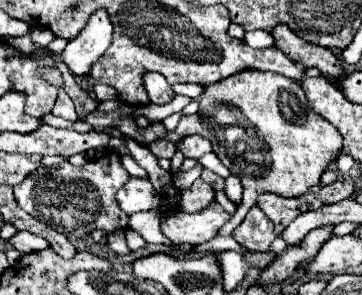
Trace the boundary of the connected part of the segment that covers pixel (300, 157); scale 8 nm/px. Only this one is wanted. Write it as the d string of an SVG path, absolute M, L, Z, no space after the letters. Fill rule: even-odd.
M268 71L236 73L226 81L208 85L198 113L180 119L176 133L166 133L162 129L162 123L140 129L130 117L130 107L126 103L110 113L94 111L84 121L88 121L94 129L118 127L124 135L134 137L136 141L144 141L146 145L156 139L178 143L178 139L192 133L206 137L212 143L212 151L218 155L218 159L228 167L232 175L241 179L244 201L232 215L238 221L242 221L248 209L256 205L256 195L260 193L276 193L282 197L300 197L308 193L312 187L316 187L316 183L320 183L324 169L338 159L342 145L338 129L334 129L332 123L324 121L318 113L312 113L312 109L308 109L308 101L300 83ZM218 111L224 111L226 123L232 119L236 125L220 125L212 117Z

